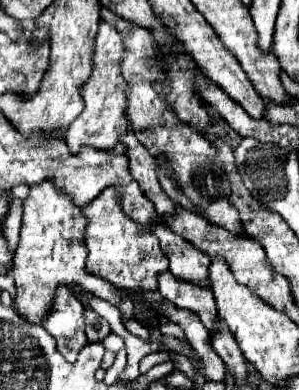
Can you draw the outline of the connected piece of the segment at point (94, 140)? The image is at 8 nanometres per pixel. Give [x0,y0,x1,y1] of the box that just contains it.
[65,21,127,153]

